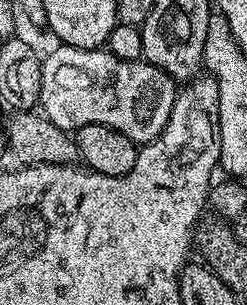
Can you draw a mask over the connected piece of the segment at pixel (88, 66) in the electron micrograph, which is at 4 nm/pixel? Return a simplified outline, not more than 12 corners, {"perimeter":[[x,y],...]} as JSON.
{"perimeter":[[55,46],[38,107],[53,126],[109,126],[142,146],[177,82],[146,60]]}

